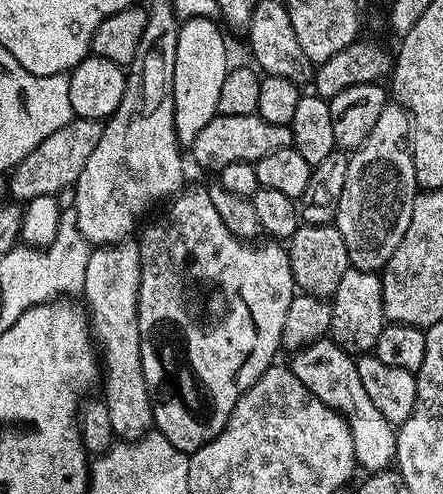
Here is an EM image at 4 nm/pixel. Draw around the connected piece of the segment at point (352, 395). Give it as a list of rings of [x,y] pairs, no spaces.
[[[319,339],[297,350],[288,361],[288,368],[326,405],[331,405],[339,413],[345,415],[350,424],[350,434],[354,437],[354,460],[359,466],[367,465],[367,470],[377,471],[387,468],[394,457],[394,437],[390,434],[392,423],[372,407],[372,399],[368,399],[368,391],[364,391],[364,383],[360,383],[360,371],[357,360],[349,357],[337,340]]]

